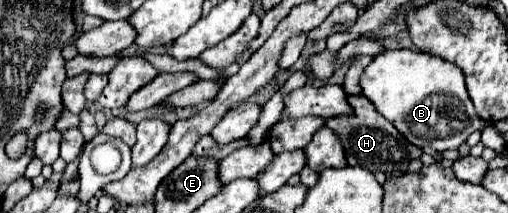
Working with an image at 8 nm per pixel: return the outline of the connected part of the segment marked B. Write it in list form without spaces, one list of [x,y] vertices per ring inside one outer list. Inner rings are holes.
[[[415,49],[385,51],[373,57],[373,63],[361,75],[361,87],[363,95],[377,107],[377,111],[381,111],[381,115],[389,119],[393,125],[397,125],[397,129],[409,139],[409,143],[419,147],[429,145],[435,151],[457,149],[473,131],[481,131],[481,127],[485,127],[485,121],[477,117],[471,97],[467,93],[465,73],[451,61],[445,61],[437,55],[427,55]]]

